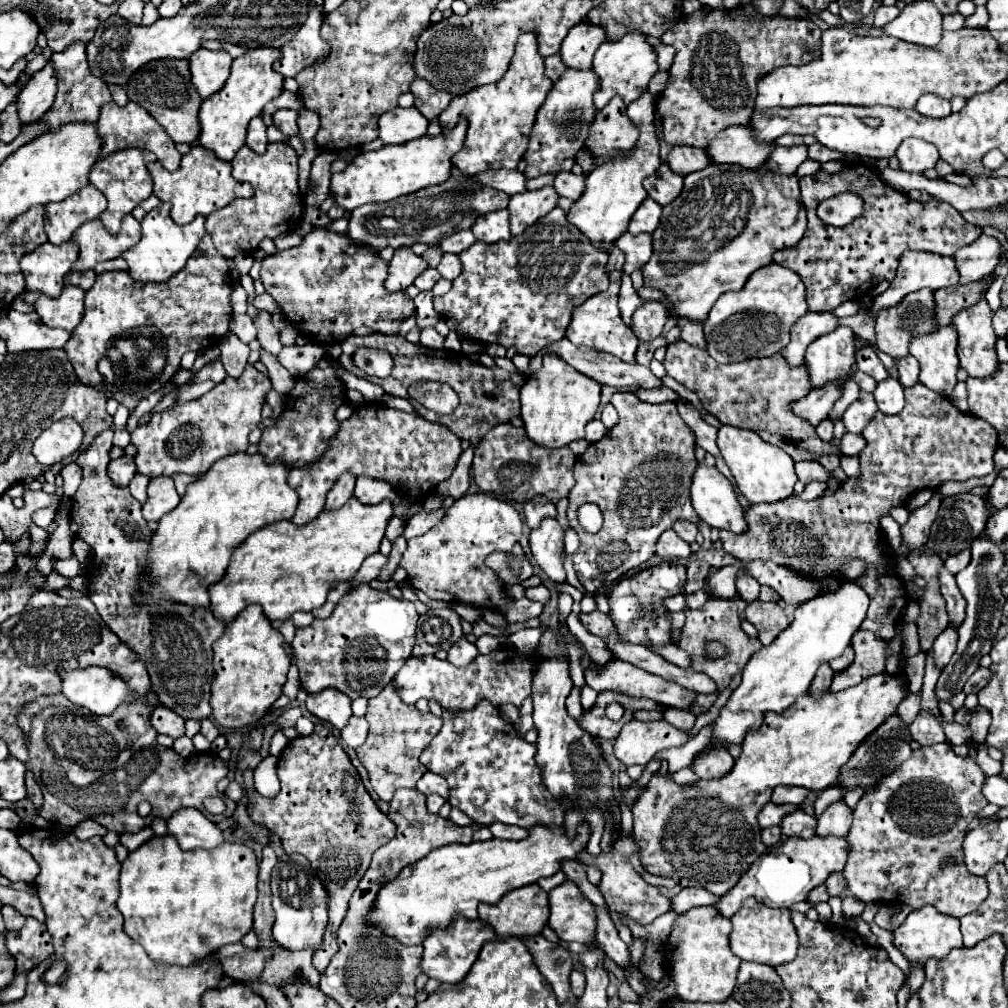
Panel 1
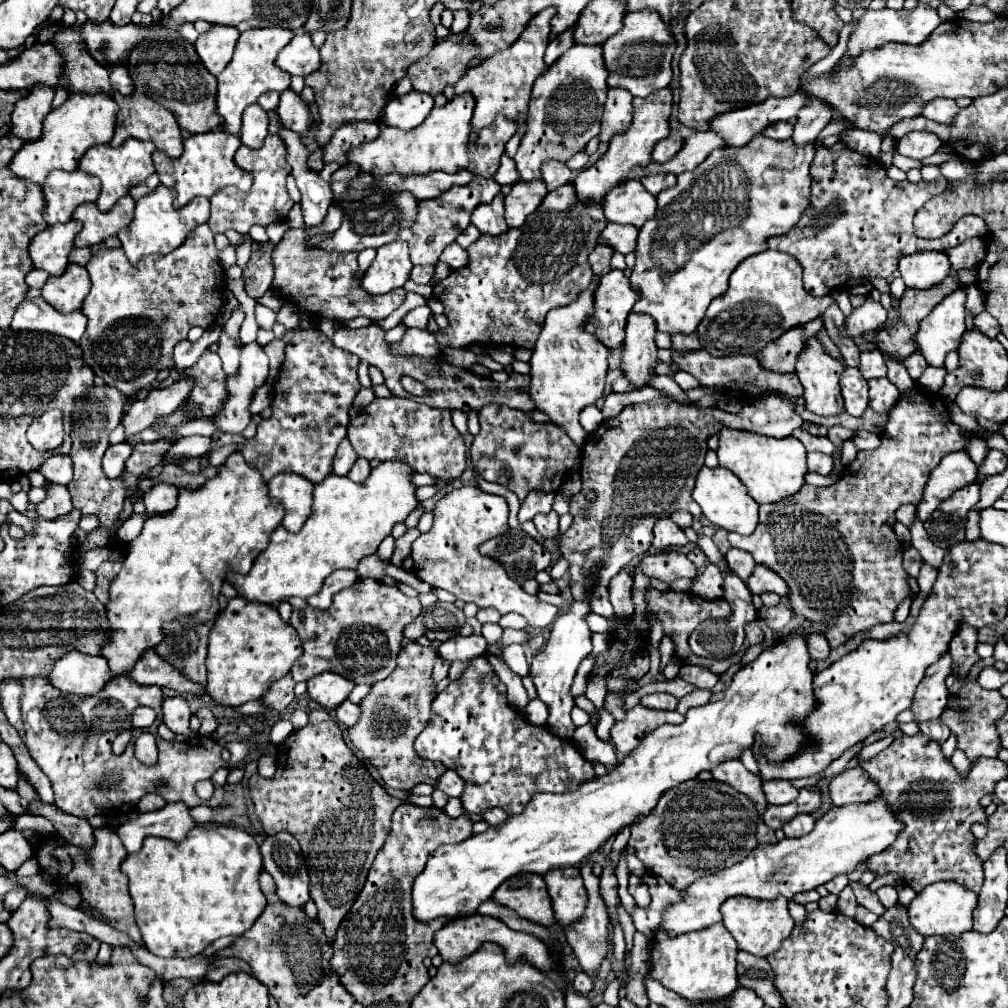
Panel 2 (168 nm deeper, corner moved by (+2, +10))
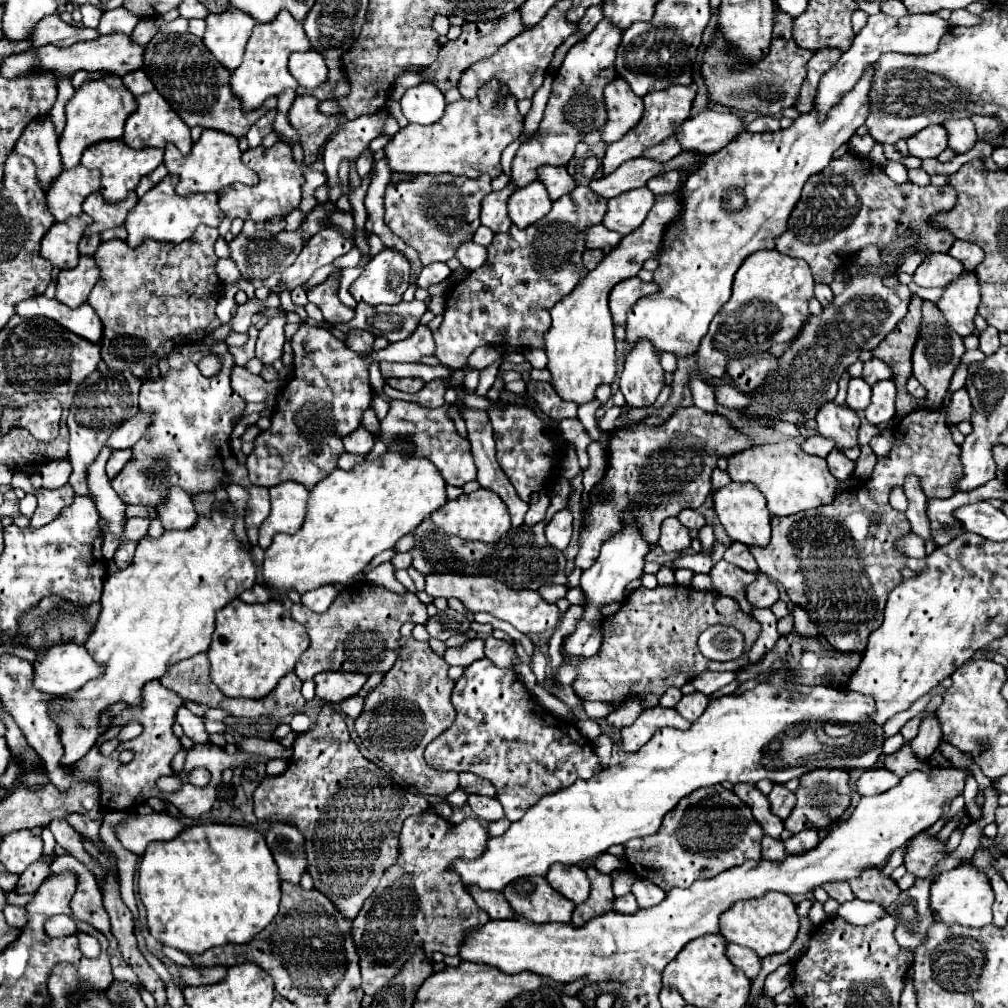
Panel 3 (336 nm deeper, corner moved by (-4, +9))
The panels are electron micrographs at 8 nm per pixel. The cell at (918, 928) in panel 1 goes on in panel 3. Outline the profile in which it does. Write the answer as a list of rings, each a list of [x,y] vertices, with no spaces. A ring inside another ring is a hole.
[[[959,866],[955,870],[943,872],[931,884],[931,902],[929,908],[935,910],[939,922],[943,924],[961,924],[969,928],[981,928],[991,924],[991,906],[993,906],[993,890],[989,878],[971,870],[969,866]]]

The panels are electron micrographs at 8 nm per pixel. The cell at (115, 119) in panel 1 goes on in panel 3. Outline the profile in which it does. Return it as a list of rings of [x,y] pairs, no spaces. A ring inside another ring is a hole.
[[[155,90],[149,94],[141,94],[139,98],[135,98],[137,102],[137,110],[127,118],[125,122],[125,134],[123,134],[123,142],[135,150],[141,150],[145,146],[157,146],[157,148],[165,148],[165,144],[175,144],[181,154],[189,154],[191,152],[191,136],[189,136],[189,126],[183,124],[183,120],[175,114],[175,110],[171,110],[171,106],[167,106],[167,100],[157,94]]]

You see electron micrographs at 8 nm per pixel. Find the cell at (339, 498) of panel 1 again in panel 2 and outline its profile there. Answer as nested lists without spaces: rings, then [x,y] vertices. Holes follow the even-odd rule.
[[[349,439],[341,441],[339,449],[337,449],[337,457],[333,461],[333,475],[347,475],[347,471],[351,469],[351,465],[357,461],[357,453],[353,453]]]

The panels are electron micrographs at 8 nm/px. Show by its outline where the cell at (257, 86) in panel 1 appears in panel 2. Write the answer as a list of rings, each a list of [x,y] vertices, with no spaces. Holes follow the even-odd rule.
[[[247,29],[241,33],[241,39],[237,43],[235,55],[231,63],[225,67],[225,71],[217,77],[219,81],[219,93],[217,93],[217,111],[221,117],[225,117],[223,131],[239,135],[241,129],[241,115],[245,107],[253,105],[263,93],[267,91],[285,91],[289,89],[291,75],[281,71],[275,65],[277,53],[295,37],[295,33],[289,33],[289,29]]]

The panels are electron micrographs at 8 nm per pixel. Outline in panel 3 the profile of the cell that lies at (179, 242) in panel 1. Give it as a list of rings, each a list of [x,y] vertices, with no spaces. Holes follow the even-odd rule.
[[[167,174],[157,186],[153,186],[143,198],[139,198],[137,206],[131,210],[125,222],[129,246],[141,246],[145,238],[153,238],[167,244],[181,244],[197,230],[199,224],[215,228],[221,224],[223,212],[217,206],[217,194],[191,194],[191,198],[183,198],[175,194],[175,186],[177,178],[173,174]]]

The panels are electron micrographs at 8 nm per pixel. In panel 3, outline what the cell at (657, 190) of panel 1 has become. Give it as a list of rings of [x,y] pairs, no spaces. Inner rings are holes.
[[[667,172],[667,174],[659,174],[655,178],[651,178],[647,182],[647,188],[653,194],[673,194],[681,184],[681,174],[679,172]]]

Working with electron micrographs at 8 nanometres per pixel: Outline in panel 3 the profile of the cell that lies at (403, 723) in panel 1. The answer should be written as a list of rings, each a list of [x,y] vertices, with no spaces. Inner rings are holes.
[[[407,638],[399,650],[395,666],[367,694],[365,710],[355,720],[357,736],[367,750],[371,750],[383,762],[383,766],[395,772],[407,786],[413,786],[421,794],[439,798],[445,798],[459,788],[457,772],[429,768],[423,760],[425,746],[455,720],[455,708],[451,706],[451,690],[455,682],[447,676],[447,670],[449,664],[439,658],[427,642]]]

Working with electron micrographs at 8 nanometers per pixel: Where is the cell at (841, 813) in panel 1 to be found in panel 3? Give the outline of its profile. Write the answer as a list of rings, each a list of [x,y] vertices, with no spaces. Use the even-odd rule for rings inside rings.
[[[881,766],[869,768],[869,770],[863,770],[863,774],[859,776],[859,780],[855,784],[855,792],[859,796],[875,796],[879,792],[893,788],[899,780],[901,780],[899,776],[891,774],[889,770],[883,770]]]

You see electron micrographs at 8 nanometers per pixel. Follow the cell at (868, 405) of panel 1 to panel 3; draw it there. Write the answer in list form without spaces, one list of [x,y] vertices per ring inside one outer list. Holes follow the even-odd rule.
[[[851,378],[847,390],[847,404],[853,410],[865,410],[871,402],[871,386],[863,378]]]

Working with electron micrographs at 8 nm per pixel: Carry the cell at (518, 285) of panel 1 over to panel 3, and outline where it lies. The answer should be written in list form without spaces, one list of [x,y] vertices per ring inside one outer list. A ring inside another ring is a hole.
[[[577,184],[571,194],[565,194],[563,198],[553,202],[553,208],[547,216],[543,216],[539,222],[517,228],[515,224],[507,234],[495,234],[493,242],[487,246],[487,260],[485,264],[469,272],[467,278],[463,278],[447,296],[447,308],[443,312],[441,326],[433,332],[435,338],[435,356],[451,366],[451,368],[463,368],[469,354],[479,346],[497,346],[497,348],[543,348],[543,334],[551,326],[549,310],[563,300],[571,290],[587,276],[587,268],[583,264],[583,252],[585,248],[585,236],[587,230],[603,220],[607,212],[607,200],[599,194],[595,194],[587,184]]]

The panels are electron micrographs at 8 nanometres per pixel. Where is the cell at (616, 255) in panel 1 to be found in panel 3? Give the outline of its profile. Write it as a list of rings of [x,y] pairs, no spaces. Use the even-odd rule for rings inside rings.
[[[587,250],[587,252],[583,254],[587,270],[593,270],[593,268],[603,260],[603,256],[605,256],[605,252],[603,252],[603,250]]]

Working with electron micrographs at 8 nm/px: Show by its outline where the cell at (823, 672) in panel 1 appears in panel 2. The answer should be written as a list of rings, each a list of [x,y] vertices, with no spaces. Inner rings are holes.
[[[817,631],[803,633],[803,637],[805,637],[807,645],[809,645],[811,659],[825,659],[829,655],[829,651],[831,651],[829,649],[829,643],[827,643],[827,639],[821,633],[817,633]]]

